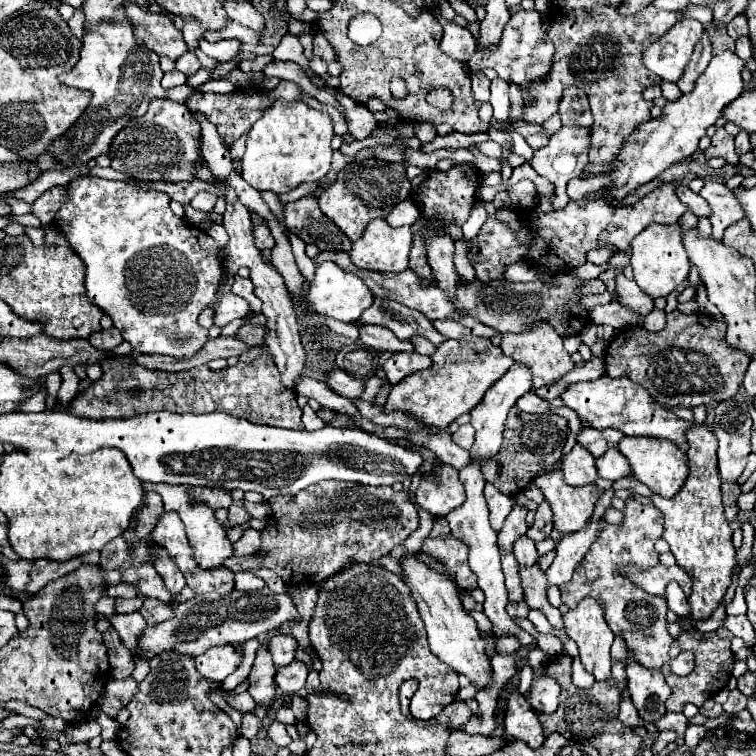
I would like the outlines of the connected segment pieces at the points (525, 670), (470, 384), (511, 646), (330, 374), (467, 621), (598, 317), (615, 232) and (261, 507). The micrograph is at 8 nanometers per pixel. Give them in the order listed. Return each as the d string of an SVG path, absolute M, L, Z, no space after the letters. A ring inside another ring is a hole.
M522 660L522 666L518 668L518 674L520 674L520 692L526 694L530 684L532 684L532 666L528 664L528 660Z
M460 338L448 340L436 346L436 352L430 356L432 366L428 370L410 374L392 386L386 412L404 410L420 418L424 424L444 430L452 420L460 414L470 412L482 398L484 392L502 378L502 374L514 364L498 346L494 346L488 338Z
M503 636L495 643L495 650L499 654L507 655L512 654L520 647L520 642L513 636Z
M332 368L324 372L324 382L328 384L328 388L332 388L332 392L344 398L360 398L360 392L364 388L364 380L356 380L340 368Z
M416 554L404 556L400 560L400 568L404 574L404 584L408 586L412 598L416 600L418 612L426 624L428 646L430 646L432 654L436 654L452 670L466 674L472 680L472 684L476 684L476 688L484 688L492 676L490 660L486 658L484 638L480 636L480 630L478 630L474 618L462 606L462 600L460 600L460 594L458 594L454 582L446 574L440 574L426 562L418 560Z
M612 300L610 304L606 306L592 306L590 308L590 320L594 324L604 324L604 326L612 326L616 330L622 330L626 326L632 326L632 324L638 324L638 316L624 308L622 304L618 304L616 300Z
M664 184L656 190L652 190L646 198L638 200L634 206L628 208L618 208L612 216L612 221L604 230L604 234L600 236L600 242L610 244L610 248L614 246L616 252L626 252L630 248L630 242L634 240L636 234L640 234L648 224L676 224L680 220L680 216L686 212L686 206L678 200L674 186L672 184Z
M246 502L244 504L246 512L252 516L252 518L266 518L270 514L270 506L266 504L252 504L252 502Z

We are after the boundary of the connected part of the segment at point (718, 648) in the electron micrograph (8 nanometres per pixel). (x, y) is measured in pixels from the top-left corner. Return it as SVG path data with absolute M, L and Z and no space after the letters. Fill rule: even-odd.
M690 628L690 630L682 630L680 636L672 642L672 648L670 648L670 658L678 656L680 650L688 650L694 654L694 670L686 676L686 678L680 678L680 676L674 676L670 672L670 666L664 664L662 666L662 674L668 682L668 686L672 688L672 694L666 702L666 710L670 712L682 712L682 708L692 702L696 706L702 706L704 700L716 696L722 688L726 688L730 676L732 676L732 668L734 668L734 654L730 650L730 640L722 640L716 636L716 632L700 632L696 628Z

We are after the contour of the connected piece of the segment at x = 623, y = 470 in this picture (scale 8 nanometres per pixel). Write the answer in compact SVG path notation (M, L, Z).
M610 448L602 458L597 458L596 468L600 478L611 481L626 477L632 472L626 458L618 452L618 448Z

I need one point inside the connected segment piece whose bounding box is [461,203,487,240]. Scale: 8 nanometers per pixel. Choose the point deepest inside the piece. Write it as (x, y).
(478, 215)

